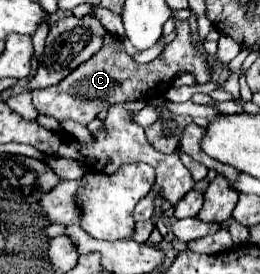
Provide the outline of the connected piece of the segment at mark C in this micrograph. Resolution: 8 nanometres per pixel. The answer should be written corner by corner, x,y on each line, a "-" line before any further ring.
176,20
176,40
168,42
158,58
154,58
148,64
134,62
126,52
116,34
106,34
104,46
100,52
96,52
90,60
80,64
70,76
66,76
60,84
44,88
44,90
32,90
34,108
40,114
52,116
58,122
62,120
74,120
82,126
88,126
102,110
112,108
114,104
122,102
134,102
134,100
150,100
162,96
172,80
182,72
192,72
196,76
198,84
206,84
210,80
210,70
206,64
204,54
192,44
190,40
190,28
186,22

